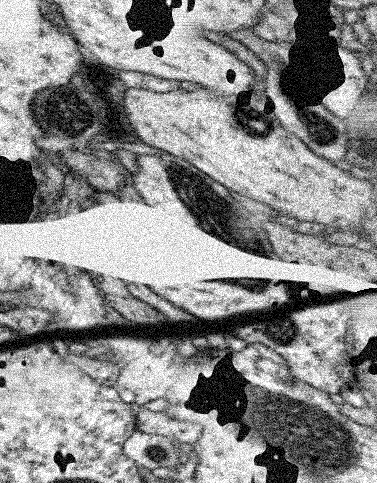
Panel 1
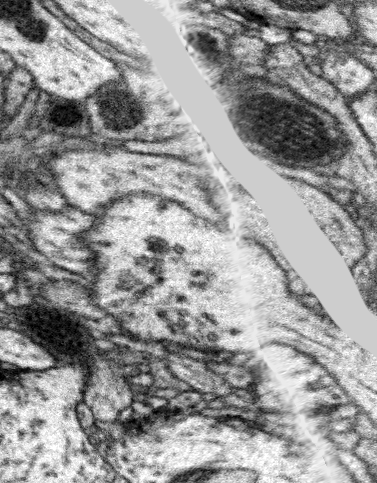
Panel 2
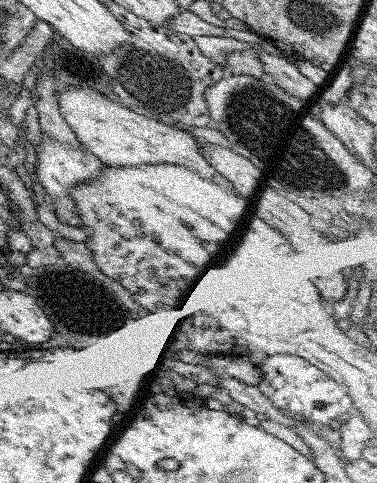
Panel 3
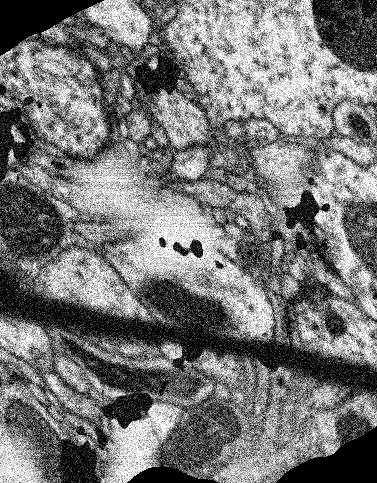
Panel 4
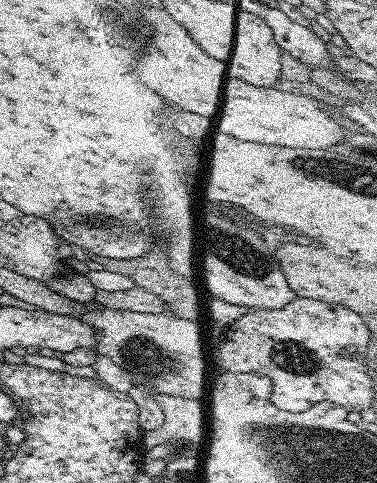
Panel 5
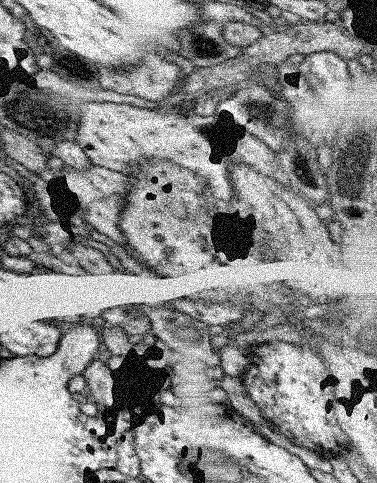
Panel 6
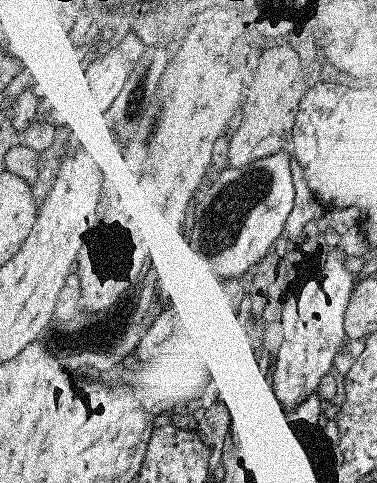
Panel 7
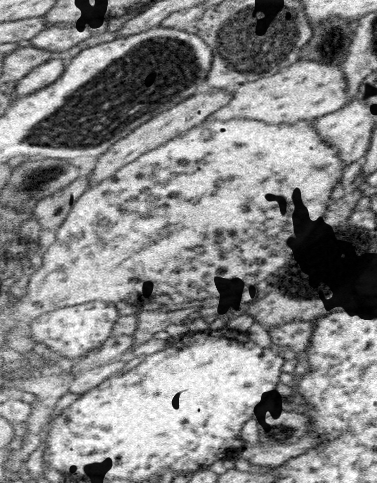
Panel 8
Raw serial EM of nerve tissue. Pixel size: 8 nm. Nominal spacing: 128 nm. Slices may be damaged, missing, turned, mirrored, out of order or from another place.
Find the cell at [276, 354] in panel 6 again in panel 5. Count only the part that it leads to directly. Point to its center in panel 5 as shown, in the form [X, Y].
[313, 351]

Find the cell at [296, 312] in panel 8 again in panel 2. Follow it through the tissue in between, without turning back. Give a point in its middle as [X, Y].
[106, 391]

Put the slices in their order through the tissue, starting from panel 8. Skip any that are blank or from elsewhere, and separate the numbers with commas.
8, 3, 2, 6, 4, 1, 7, 5

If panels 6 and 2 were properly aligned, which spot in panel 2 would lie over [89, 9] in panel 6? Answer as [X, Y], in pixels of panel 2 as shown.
[92, 58]

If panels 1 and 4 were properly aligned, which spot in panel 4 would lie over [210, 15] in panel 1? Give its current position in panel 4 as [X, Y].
[45, 331]

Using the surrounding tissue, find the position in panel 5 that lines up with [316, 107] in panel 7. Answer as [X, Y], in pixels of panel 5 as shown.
[332, 318]

